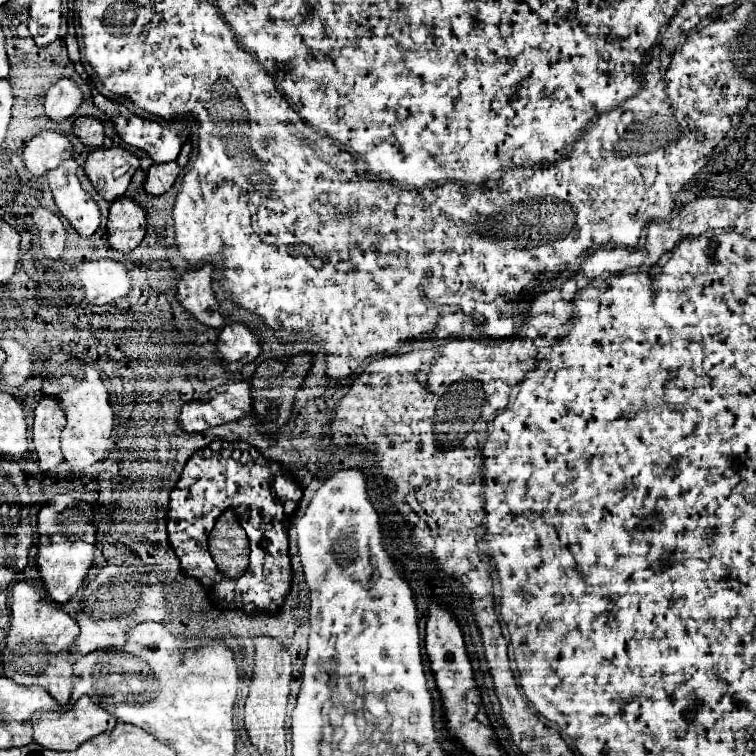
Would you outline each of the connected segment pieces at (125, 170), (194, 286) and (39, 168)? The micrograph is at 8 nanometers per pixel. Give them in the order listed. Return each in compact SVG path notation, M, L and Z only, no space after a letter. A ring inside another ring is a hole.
M93 150L85 160L85 174L93 188L107 200L121 198L131 182L133 172L139 168L139 158L127 150Z
M211 266L185 272L177 284L177 300L195 320L209 328L221 330L225 326L225 320L219 312L219 304L211 288L211 276Z
M45 130L31 138L23 150L23 164L33 176L45 176L63 160L71 158L73 148L65 134Z

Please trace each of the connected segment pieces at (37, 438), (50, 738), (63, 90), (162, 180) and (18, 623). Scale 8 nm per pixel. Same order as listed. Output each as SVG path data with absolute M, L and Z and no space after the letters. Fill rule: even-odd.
M41 398L33 412L33 444L39 456L41 474L55 470L63 462L61 454L61 432L67 424L65 412L55 398Z
M83 696L73 706L69 706L65 712L35 712L31 718L33 724L33 740L49 750L67 752L75 750L81 742L87 742L89 738L95 738L101 732L115 728L115 718L109 718L101 706L97 706L91 698Z
M61 78L45 94L45 116L53 122L63 122L75 114L83 100L81 90L71 78Z
M177 162L153 164L147 170L147 178L145 178L145 184L143 184L145 192L153 194L153 196L165 194L173 186L173 182L175 182L175 178L177 178L179 172L181 172L181 168L179 168Z
M25 580L17 582L11 594L11 624L5 638L5 646L1 648L1 664L3 664L1 674L23 686L43 686L61 706L67 706L71 696L71 678L73 678L71 662L67 662L67 658L69 658L69 646L77 638L77 634L79 634L79 626L67 612L57 610L53 602L41 598L39 590L31 582Z

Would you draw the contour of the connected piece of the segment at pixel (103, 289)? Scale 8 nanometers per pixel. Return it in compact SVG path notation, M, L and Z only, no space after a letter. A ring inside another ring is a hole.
M111 260L83 262L77 266L79 288L85 290L89 304L113 304L117 298L125 296L131 288L129 270Z

